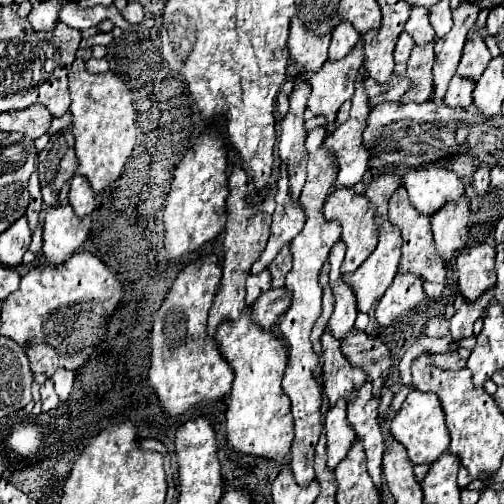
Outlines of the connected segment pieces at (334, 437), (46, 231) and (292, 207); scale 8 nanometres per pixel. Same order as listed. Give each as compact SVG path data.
M339 400L325 416L327 428L327 466L333 470L349 452L355 432L347 422L347 400Z
M51 206L43 222L43 254L51 264L63 264L79 250L91 228L91 218L77 218L73 208Z
M281 168L283 172L279 174L279 182L277 182L277 208L273 212L273 224L271 224L271 236L269 242L263 250L263 254L259 256L259 260L253 264L251 274L259 274L263 272L279 254L279 250L283 246L287 246L295 234L305 226L305 212L301 208L301 204L295 200L291 200L289 196L289 178L287 178L287 168Z

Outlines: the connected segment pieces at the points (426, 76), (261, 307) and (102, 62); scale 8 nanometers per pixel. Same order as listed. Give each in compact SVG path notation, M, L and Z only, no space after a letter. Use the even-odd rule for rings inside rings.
M433 38L431 42L427 42L425 46L415 46L411 50L411 58L407 62L407 74L413 82L413 88L407 92L407 96L401 102L407 100L415 100L415 102L427 102L429 94L431 94L431 84L433 84L433 46L435 46L437 38Z
M287 286L267 290L251 304L253 320L261 328L271 328L289 306L291 306L291 292L287 290Z
M106 57L101 59L91 58L87 62L85 62L85 67L91 73L103 73L108 71L109 63Z

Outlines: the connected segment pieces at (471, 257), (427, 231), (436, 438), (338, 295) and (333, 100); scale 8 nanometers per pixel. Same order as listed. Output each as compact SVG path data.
M480 244L477 248L467 248L455 260L457 268L457 290L459 294L473 302L483 292L491 290L497 282L495 273L496 249L491 244Z
M399 186L399 190L389 200L389 216L391 216L391 224L395 224L403 236L403 256L401 256L399 272L403 272L403 268L411 268L411 272L421 276L423 282L443 282L447 274L447 266L443 264L445 260L435 250L433 232L431 232L431 216L423 216L417 208L411 206L407 190L403 186Z
M411 390L401 412L393 418L391 434L399 444L405 446L413 464L433 464L449 448L449 432L443 420L443 408L439 404L439 398L435 394Z
M339 240L329 252L329 262L331 262L329 284L335 290L335 310L329 320L329 328L333 336L339 340L355 326L355 316L357 316L355 292L351 290L349 284L343 282L343 274L341 274L341 262L345 258L345 250L347 250L345 242Z
M363 36L357 40L353 50L345 58L335 62L327 60L323 68L309 78L311 96L307 106L315 114L323 114L329 120L329 124L325 126L327 134L331 134L333 128L337 126L335 116L339 106L345 100L353 98L355 76L361 64L363 64Z

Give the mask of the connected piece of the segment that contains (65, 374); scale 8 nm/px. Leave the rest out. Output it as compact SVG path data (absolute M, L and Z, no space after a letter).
M61 368L51 376L51 380L53 380L55 388L57 388L59 400L65 400L71 394L71 388L73 388L73 382L75 382L75 372Z

